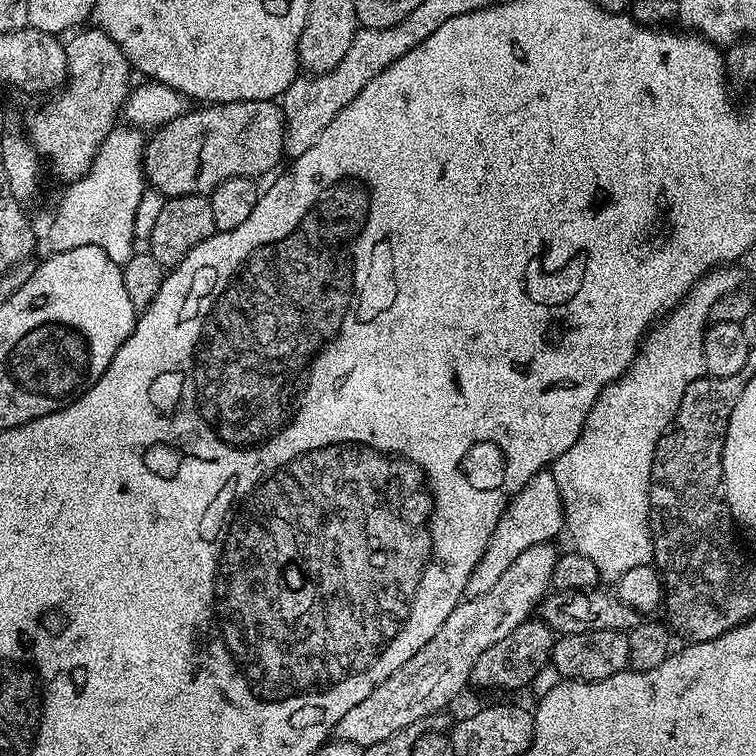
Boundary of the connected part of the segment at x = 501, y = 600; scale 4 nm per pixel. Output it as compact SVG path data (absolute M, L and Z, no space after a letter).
M549 542L532 546L530 550L522 550L512 565L498 578L498 583L490 586L486 594L468 596L461 600L458 607L450 610L450 618L442 622L438 634L406 662L386 682L379 684L358 706L347 708L342 712L342 722L336 724L335 739L349 740L359 748L369 748L386 738L393 736L398 730L410 726L414 722L424 720L433 712L447 709L448 703L470 684L474 670L474 662L494 642L506 638L514 626L529 619L537 609L540 601L548 595L552 588L552 575L558 549L555 543Z

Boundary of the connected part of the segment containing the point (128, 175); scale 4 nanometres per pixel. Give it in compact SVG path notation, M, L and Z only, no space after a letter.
M117 126L102 142L90 170L85 176L71 181L60 200L60 209L48 228L48 244L52 252L74 250L78 246L98 246L106 250L106 254L115 264L123 266L134 251L134 218L138 210L138 202L142 198L146 181L144 178L144 145L146 136L141 129L131 126Z

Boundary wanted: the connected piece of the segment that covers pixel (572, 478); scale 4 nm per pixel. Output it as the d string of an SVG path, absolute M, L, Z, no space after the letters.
M721 266L696 281L696 285L684 295L680 305L667 313L644 337L631 368L619 380L606 385L602 390L586 418L578 442L574 442L574 446L570 446L566 454L559 456L550 465L554 482L558 482L558 490L562 494L564 527L567 535L572 535L571 547L590 558L590 562L598 566L605 581L618 581L622 574L626 574L626 570L653 563L652 523L648 515L656 448L660 445L660 439L672 427L688 386L701 380L707 373L704 334L710 324L708 315L714 302L726 298L743 285L740 283L744 276L738 269L736 266Z

